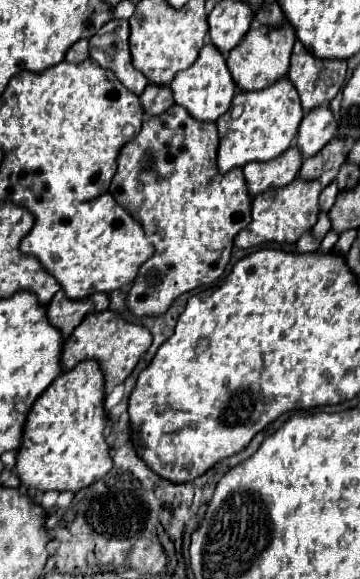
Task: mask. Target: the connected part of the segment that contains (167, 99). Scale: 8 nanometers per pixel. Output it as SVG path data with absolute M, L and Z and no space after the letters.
M149 84L145 88L145 92L139 96L141 100L141 106L145 110L147 116L159 116L163 114L167 108L173 106L173 100L171 100L171 88L169 86L155 86L155 84Z

